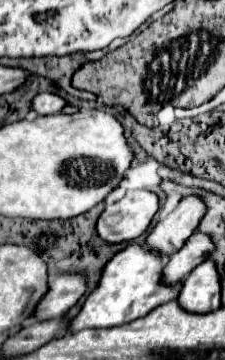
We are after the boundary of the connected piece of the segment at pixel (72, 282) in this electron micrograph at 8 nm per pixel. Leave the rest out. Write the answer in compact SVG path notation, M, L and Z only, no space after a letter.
M81 272L73 274L59 274L57 278L49 280L49 294L37 306L37 314L31 320L49 320L59 318L69 312L79 298L87 292L87 276Z

